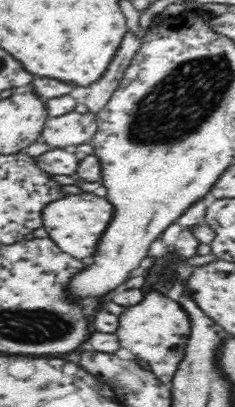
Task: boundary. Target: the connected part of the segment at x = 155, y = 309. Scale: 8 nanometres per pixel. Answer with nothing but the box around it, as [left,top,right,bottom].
[116,292,190,384]

